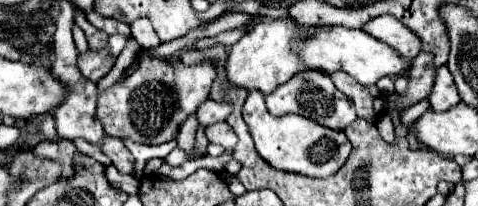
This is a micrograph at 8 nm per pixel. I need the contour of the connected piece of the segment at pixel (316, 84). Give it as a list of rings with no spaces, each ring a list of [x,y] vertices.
[[[319,70],[299,72],[295,78],[291,78],[283,86],[279,86],[275,92],[265,96],[265,100],[267,100],[267,110],[273,116],[299,114],[299,116],[311,118],[327,128],[333,128],[333,130],[343,130],[357,118],[355,106],[351,106],[349,98],[345,98],[345,94],[339,94],[339,90],[331,82],[331,78]]]

